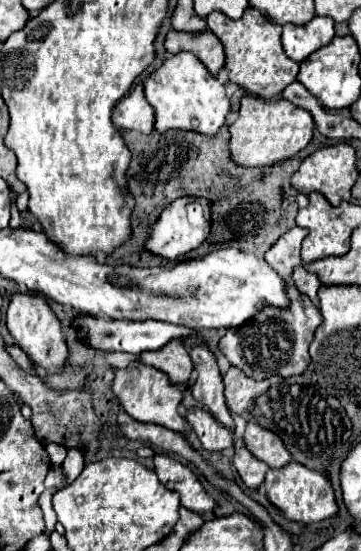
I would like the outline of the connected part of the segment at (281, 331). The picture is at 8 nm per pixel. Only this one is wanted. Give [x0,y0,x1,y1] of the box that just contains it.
[220,285,322,379]

